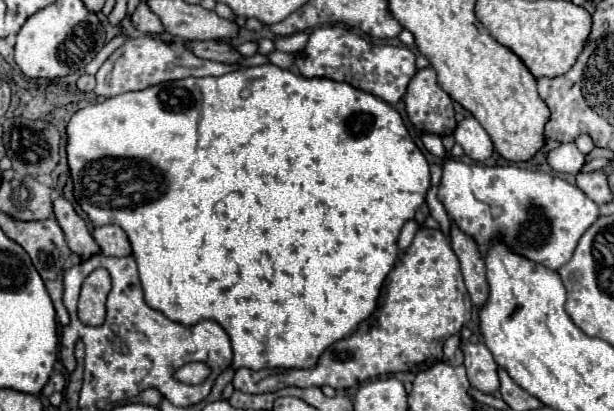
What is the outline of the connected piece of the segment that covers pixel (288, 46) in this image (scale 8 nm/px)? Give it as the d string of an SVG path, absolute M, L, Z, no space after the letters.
M294 33L290 37L274 37L274 47L284 53L300 51L308 41L308 33Z

